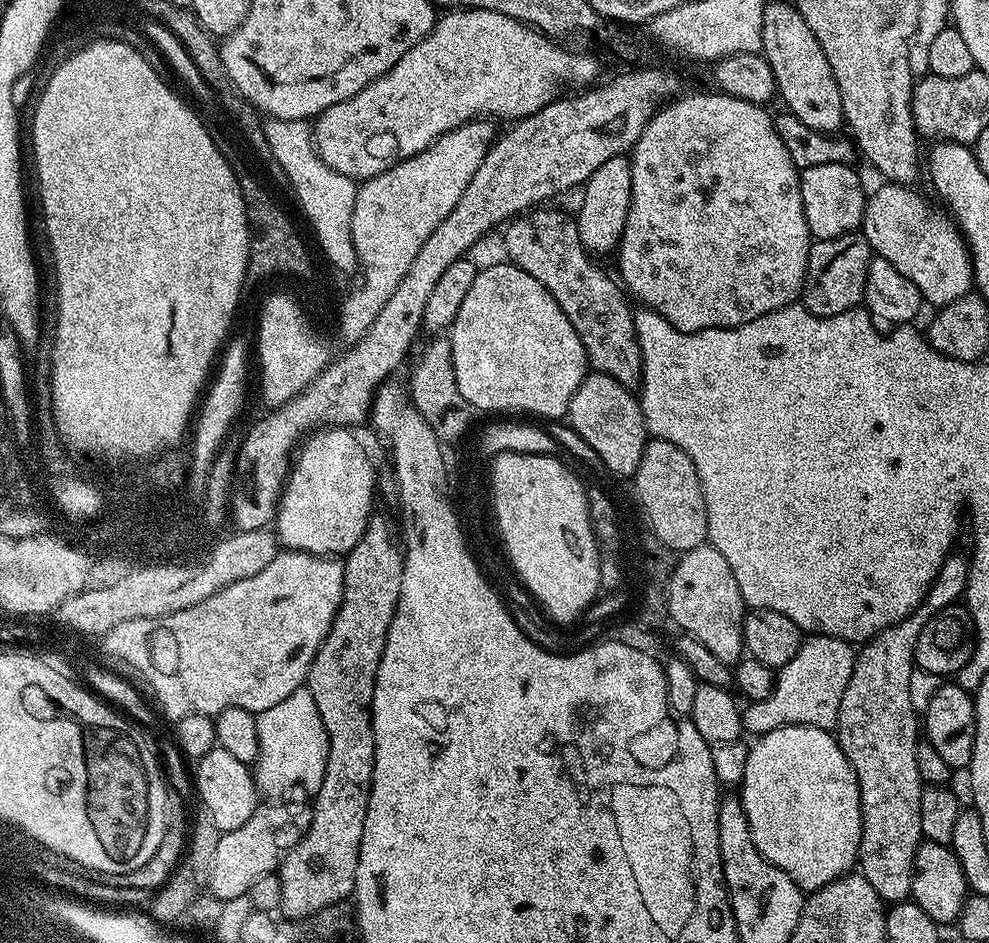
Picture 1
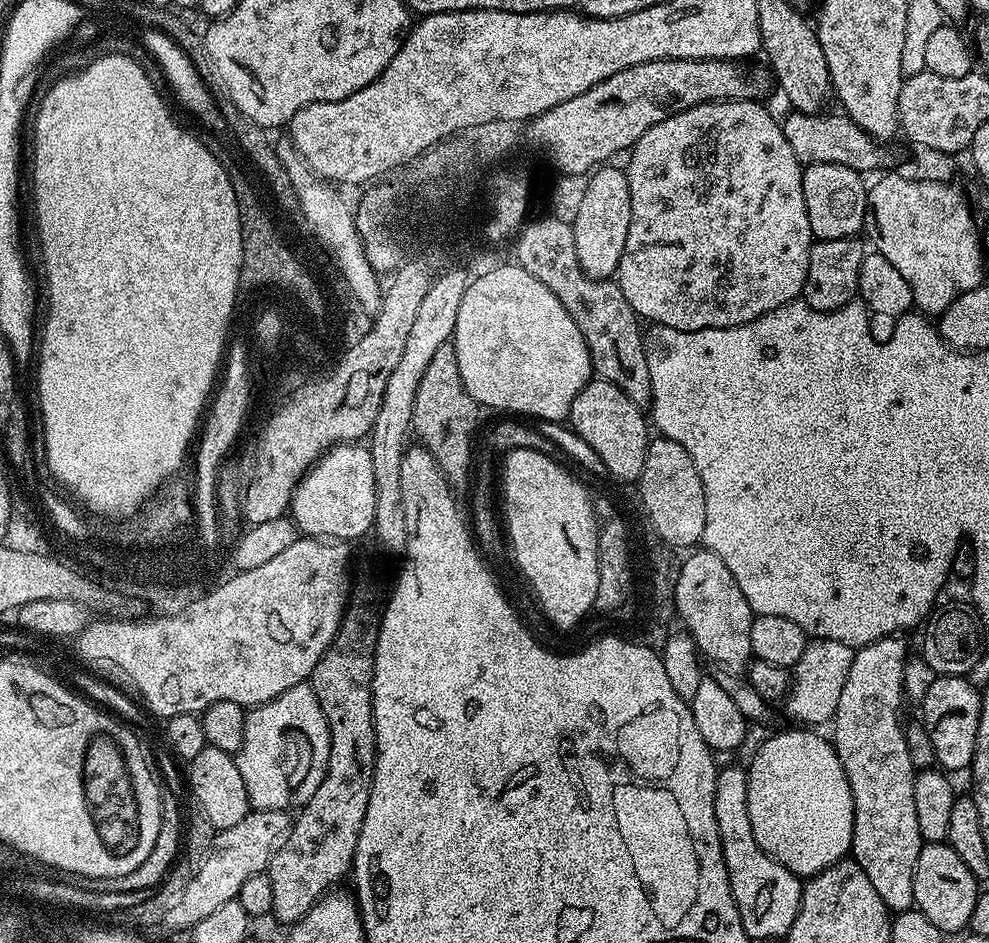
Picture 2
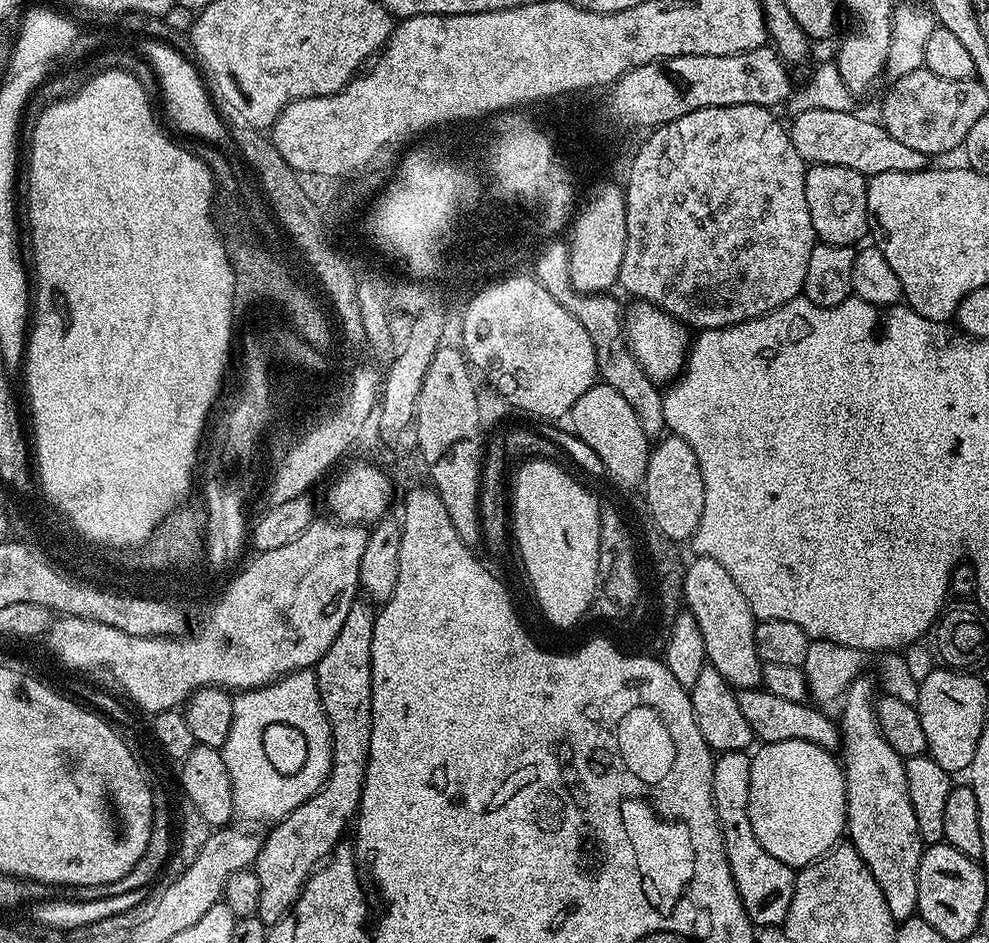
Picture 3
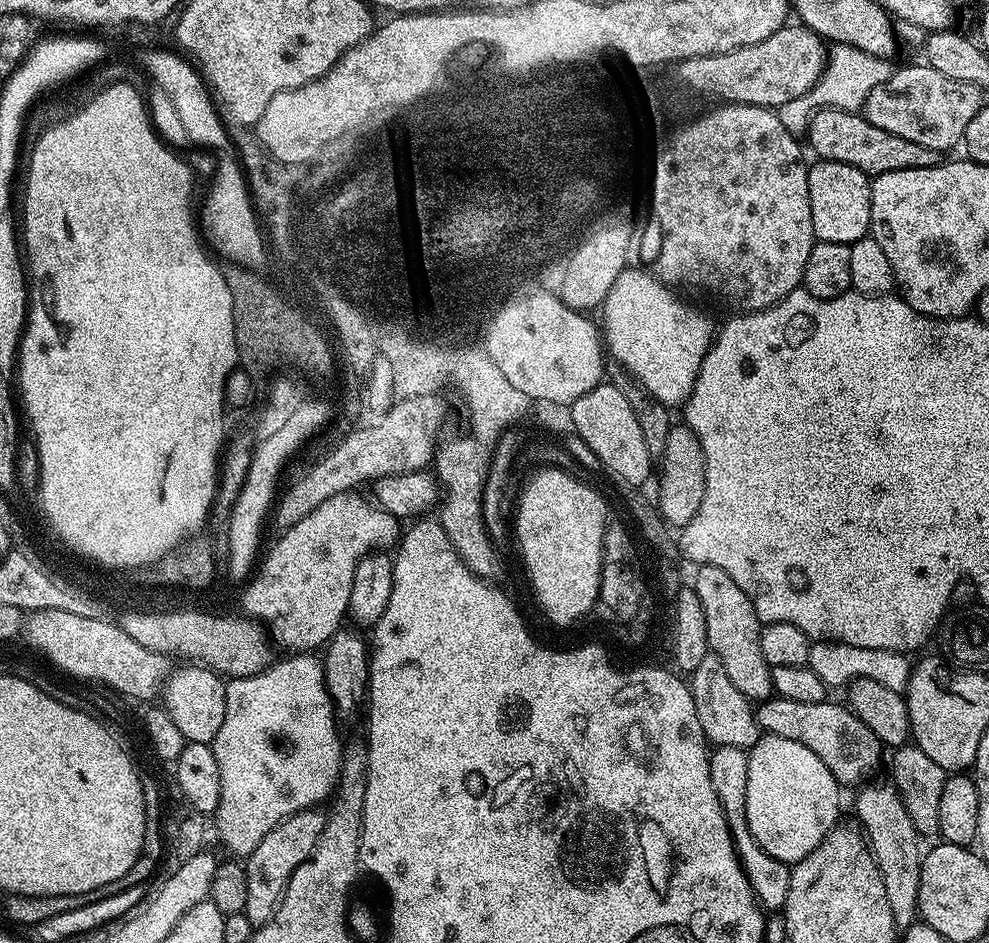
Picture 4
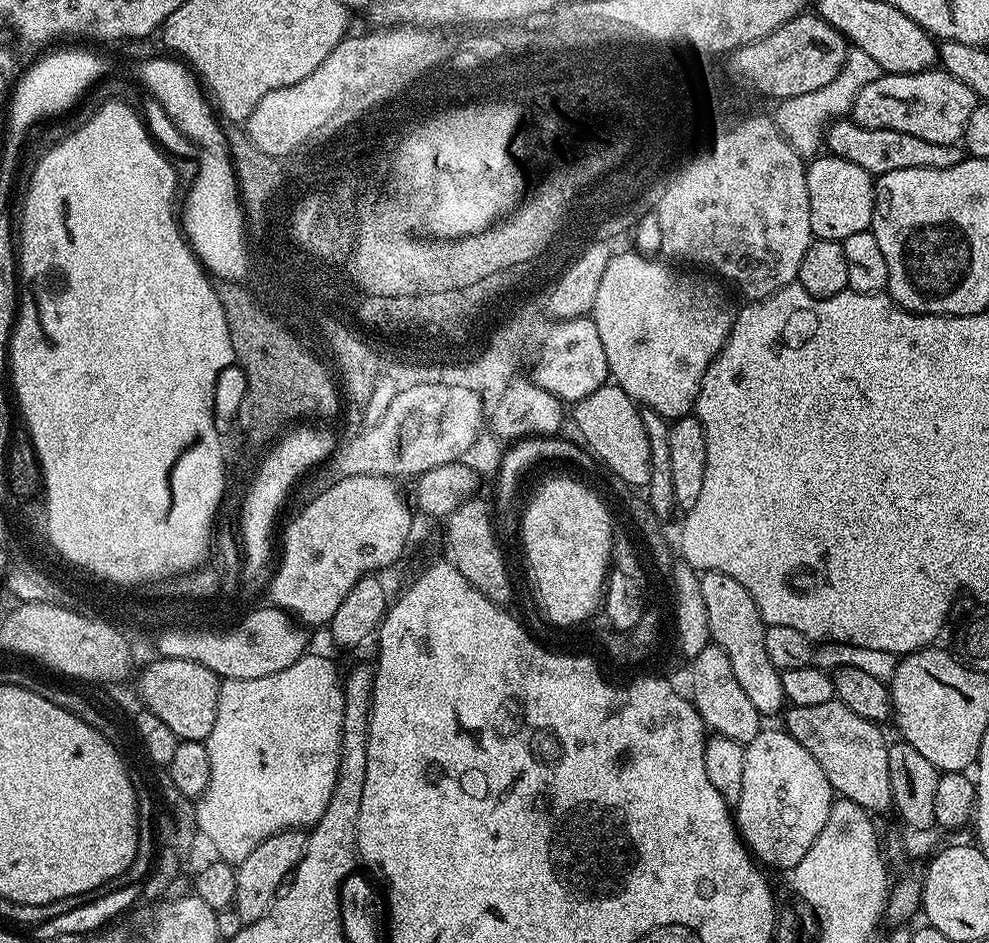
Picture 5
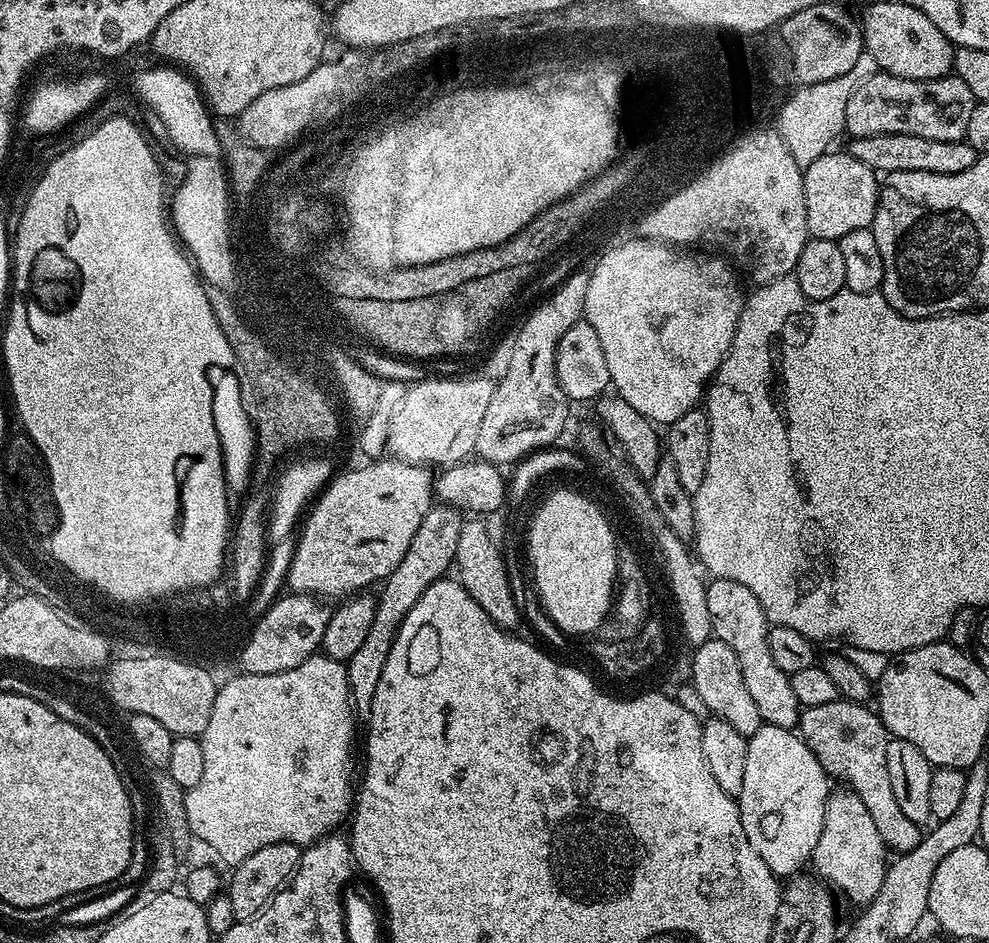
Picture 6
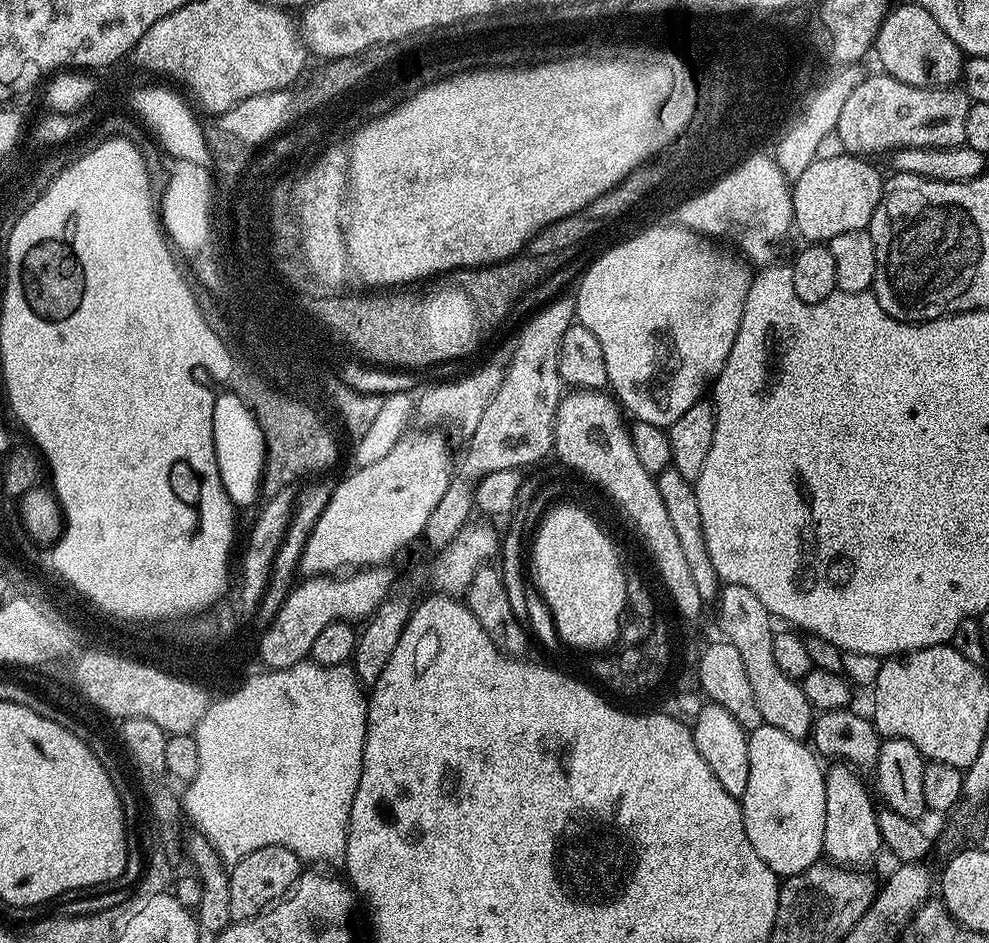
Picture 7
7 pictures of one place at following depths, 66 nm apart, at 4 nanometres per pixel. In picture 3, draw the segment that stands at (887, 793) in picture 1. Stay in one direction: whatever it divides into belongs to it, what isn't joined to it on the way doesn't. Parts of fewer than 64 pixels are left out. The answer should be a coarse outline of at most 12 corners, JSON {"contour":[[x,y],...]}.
{"contour":[[857,676],[838,715],[847,839],[878,890],[918,894],[905,757]]}

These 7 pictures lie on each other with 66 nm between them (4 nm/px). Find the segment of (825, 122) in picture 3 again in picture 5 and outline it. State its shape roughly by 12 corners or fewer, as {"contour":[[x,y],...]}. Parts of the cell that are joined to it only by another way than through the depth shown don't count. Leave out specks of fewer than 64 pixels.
{"contour":[[833,119],[827,151],[872,177],[958,166],[959,143]]}

